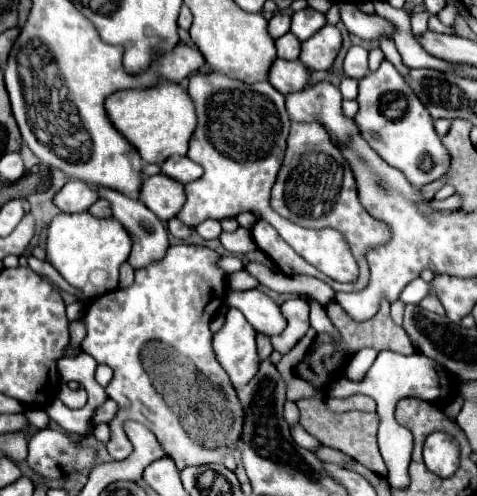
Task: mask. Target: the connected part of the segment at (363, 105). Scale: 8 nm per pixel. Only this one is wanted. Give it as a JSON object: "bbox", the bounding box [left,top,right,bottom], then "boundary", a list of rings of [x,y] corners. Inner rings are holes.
{"bbox":[356,60,450,188],"boundary":[[[384,60],[376,72],[360,80],[358,104],[356,124],[362,136],[390,166],[402,170],[414,186],[420,188],[448,172],[450,154],[434,130],[434,118],[424,110],[420,98],[416,98],[412,88],[388,60]]]}

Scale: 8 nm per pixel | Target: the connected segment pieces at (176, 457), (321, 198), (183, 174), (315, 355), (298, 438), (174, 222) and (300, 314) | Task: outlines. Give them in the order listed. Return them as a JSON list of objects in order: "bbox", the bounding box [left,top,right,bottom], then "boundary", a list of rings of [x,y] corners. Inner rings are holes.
[{"bbox":[82,244,244,472],"boundary":[[[192,244],[170,246],[164,260],[136,270],[136,280],[130,288],[106,292],[104,296],[92,300],[88,304],[90,308],[86,306],[84,320],[88,334],[82,342],[82,350],[90,354],[98,364],[106,364],[114,370],[114,378],[106,386],[108,398],[112,398],[118,404],[118,412],[110,422],[112,436],[106,444],[114,460],[124,460],[132,454],[132,442],[126,438],[122,430],[124,420],[136,420],[148,426],[154,432],[166,456],[170,456],[176,462],[176,468],[180,472],[186,466],[200,466],[210,462],[220,464],[226,452],[230,454],[240,444],[244,410],[240,406],[234,386],[232,384],[228,386],[230,382],[228,374],[216,362],[212,350],[212,332],[208,328],[212,316],[224,304],[224,298],[228,294],[226,274],[218,266],[220,258],[222,256],[218,252],[204,246],[192,246]]]},{"bbox":[270,122,392,292],"boundary":[[[292,122],[286,158],[284,158],[284,164],[278,172],[276,184],[272,188],[270,206],[282,218],[286,218],[286,220],[290,220],[298,226],[304,226],[304,228],[336,228],[336,230],[344,232],[348,236],[350,250],[352,250],[352,254],[354,254],[354,258],[358,260],[358,266],[360,266],[360,276],[352,284],[340,284],[340,282],[328,278],[326,274],[320,274],[320,272],[312,274],[312,266],[308,266],[306,272],[302,272],[302,274],[320,278],[338,292],[358,292],[358,290],[368,286],[370,270],[368,270],[368,262],[366,262],[366,252],[376,248],[376,246],[390,242],[392,230],[390,230],[388,224],[372,218],[362,208],[362,204],[356,196],[354,174],[352,174],[348,162],[344,160],[344,156],[340,156],[340,150],[330,142],[326,130],[320,124]]]},{"bbox":[162,156,202,184],"boundary":[[[176,156],[176,158],[168,158],[164,164],[162,164],[162,174],[182,182],[182,184],[188,184],[192,180],[198,180],[202,176],[202,168],[192,162],[188,156]]]},{"bbox":[298,302,416,392],"boundary":[[[336,302],[328,304],[328,306],[326,306],[326,312],[328,312],[328,318],[332,320],[332,324],[334,324],[336,330],[338,330],[340,340],[334,340],[334,338],[328,336],[328,334],[320,334],[318,340],[316,340],[316,344],[312,346],[312,350],[306,354],[306,358],[304,358],[304,360],[300,362],[300,366],[298,366],[300,378],[306,380],[306,370],[308,370],[310,376],[314,376],[314,380],[316,380],[316,382],[312,382],[312,384],[314,384],[316,388],[320,388],[320,392],[322,392],[322,388],[324,388],[326,384],[330,384],[332,380],[336,380],[336,378],[342,374],[342,368],[346,366],[346,360],[350,360],[350,356],[354,356],[354,354],[356,354],[358,350],[362,350],[362,348],[394,350],[394,352],[402,352],[402,354],[412,354],[412,352],[416,352],[414,346],[412,346],[412,342],[410,342],[410,338],[408,338],[408,334],[404,332],[404,328],[396,326],[396,324],[390,320],[390,304],[384,304],[384,302],[382,302],[380,310],[378,310],[378,314],[376,314],[374,318],[370,318],[370,320],[366,320],[366,322],[358,322],[358,324],[356,324],[356,322],[340,308],[340,304],[336,304]]]},{"bbox":[292,424,320,452],"boundary":[[[296,424],[296,426],[294,426],[294,430],[292,430],[292,438],[294,438],[294,442],[296,442],[298,446],[308,448],[308,450],[312,450],[312,452],[320,448],[320,442],[318,442],[318,440],[314,440],[310,434],[306,434],[306,432],[304,432],[304,428],[302,428],[300,424]]]},{"bbox":[168,218,192,238],"boundary":[[[172,218],[172,220],[168,222],[168,230],[170,230],[170,234],[176,236],[176,238],[188,238],[190,232],[192,232],[192,228],[186,226],[180,218]]]},{"bbox":[272,298,310,354],"boundary":[[[290,298],[282,304],[282,314],[288,320],[288,326],[282,334],[272,336],[272,346],[280,352],[286,354],[310,328],[308,320],[308,300],[306,298]]]}]

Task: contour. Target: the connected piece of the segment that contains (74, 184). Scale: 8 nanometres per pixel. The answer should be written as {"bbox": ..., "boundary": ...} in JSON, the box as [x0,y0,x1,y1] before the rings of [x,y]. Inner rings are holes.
{"bbox":[56,180,100,212],"boundary":[[[70,180],[66,186],[56,194],[56,206],[60,206],[62,212],[84,212],[92,202],[96,202],[100,196],[96,194],[96,188],[82,180]]]}

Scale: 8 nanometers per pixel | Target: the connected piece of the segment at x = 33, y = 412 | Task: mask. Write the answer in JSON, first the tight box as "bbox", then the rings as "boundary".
{"bbox":[24,408,50,429],"boundary":[[[30,408],[24,412],[30,426],[35,429],[44,429],[48,426],[50,418],[42,408]]]}

